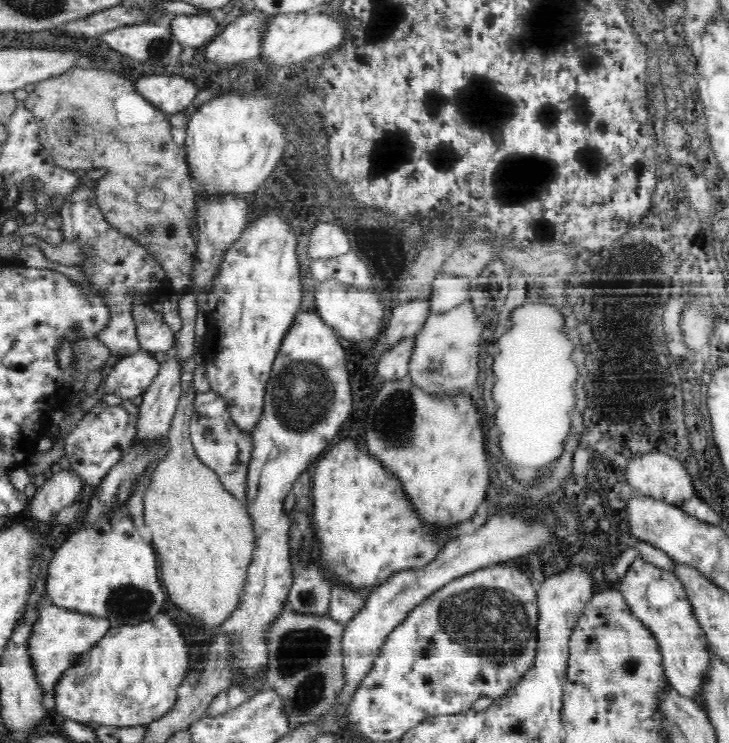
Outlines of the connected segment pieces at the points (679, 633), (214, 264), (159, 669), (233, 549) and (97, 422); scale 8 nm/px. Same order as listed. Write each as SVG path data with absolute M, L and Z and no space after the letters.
M638 555L630 563L618 589L624 595L632 614L656 637L665 676L671 687L691 697L702 708L700 684L708 672L710 648L705 632L693 615L692 603L688 602L688 595L680 579L676 578L674 572L658 568Z
M224 195L223 199L200 199L197 198L198 210L196 210L195 222L198 229L198 264L194 266L194 274L190 274L191 280L194 280L194 290L202 290L204 286L212 286L214 276L219 274L218 266L224 260L224 252L230 250L235 242L240 240L244 228L247 227L247 209L246 200L236 198L232 195Z
M166 612L138 624L110 627L108 632L83 655L78 663L55 684L55 698L51 704L65 720L89 726L138 727L159 720L170 712L176 702L176 688L188 672L188 648L180 628Z
M192 382L189 386L189 391L180 395L168 432L168 454L151 474L150 484L146 486L143 514L145 524L152 532L151 545L156 551L161 584L167 592L169 605L176 604L216 632L240 604L240 594L244 592L252 552L256 548L256 535L253 534L252 519L248 516L245 502L238 501L228 492L219 476L196 457L189 432L196 390Z
M99 401L78 420L78 424L74 426L74 430L65 439L64 451L65 458L70 461L71 470L81 478L84 485L100 489L104 476L121 460L122 454L128 450L130 444L132 444L132 440L135 440L137 422L137 416L130 414L122 405L111 406L104 401Z

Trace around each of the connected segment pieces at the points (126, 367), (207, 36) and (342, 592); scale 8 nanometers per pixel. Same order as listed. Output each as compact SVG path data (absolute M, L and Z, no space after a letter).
M138 351L118 358L105 378L106 393L118 394L124 398L140 396L154 382L160 364L154 355L147 351Z
M176 16L170 25L174 39L182 46L202 46L208 44L218 34L220 24L211 16Z
M335 584L330 593L328 614L338 623L345 625L359 614L364 605L365 597L360 593L352 591L352 588Z

